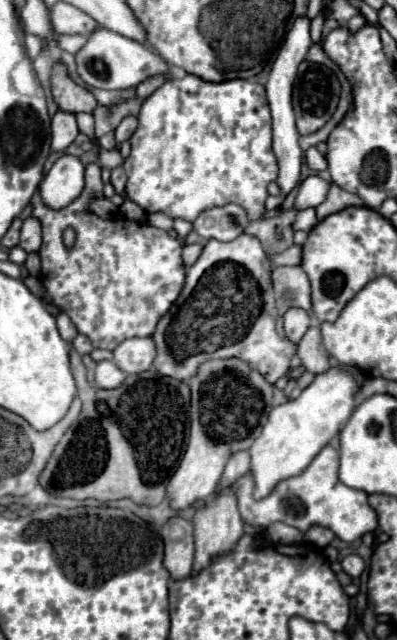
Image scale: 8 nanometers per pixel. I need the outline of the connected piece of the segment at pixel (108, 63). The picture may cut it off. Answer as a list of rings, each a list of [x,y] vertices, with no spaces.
[[[100,28],[88,36],[86,46],[76,54],[76,62],[78,62],[78,74],[90,88],[126,90],[126,88],[136,88],[140,82],[150,80],[154,76],[172,78],[168,64],[150,46],[126,36],[118,36],[116,32],[106,28]]]

